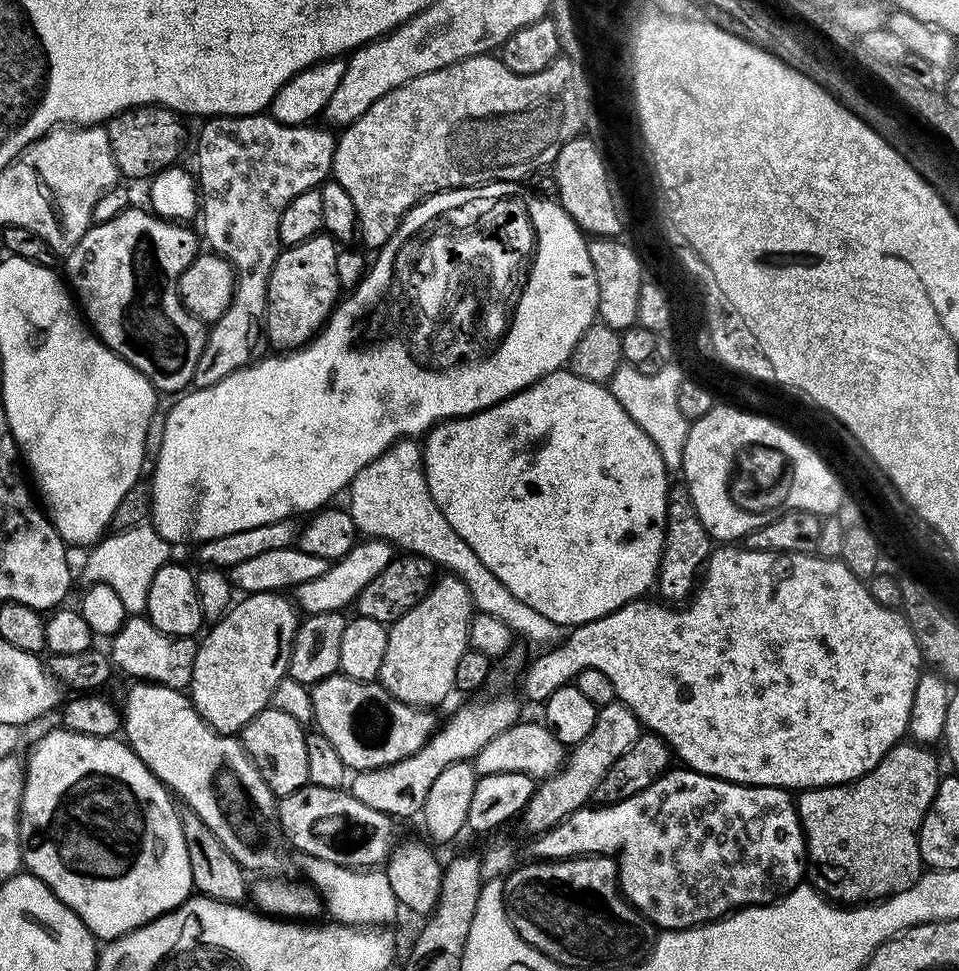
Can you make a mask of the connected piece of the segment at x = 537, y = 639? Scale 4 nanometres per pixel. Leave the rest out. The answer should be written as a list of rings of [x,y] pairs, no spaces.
[[[415,439],[396,441],[381,456],[374,458],[374,462],[362,466],[362,470],[358,470],[348,485],[347,496],[346,507],[354,518],[357,533],[386,540],[401,553],[426,558],[445,573],[457,576],[470,590],[473,609],[482,614],[494,614],[494,618],[510,626],[513,634],[526,636],[532,644],[544,644],[540,646],[559,645],[562,639],[561,625],[550,622],[543,614],[538,614],[538,610],[514,598],[514,594],[510,594],[510,590],[506,590],[506,586],[502,586],[502,582],[498,582],[498,578],[486,570],[482,558],[478,558],[478,554],[466,546],[458,530],[446,522],[446,514],[438,510],[434,494],[430,494],[430,486],[426,486],[422,448]]]

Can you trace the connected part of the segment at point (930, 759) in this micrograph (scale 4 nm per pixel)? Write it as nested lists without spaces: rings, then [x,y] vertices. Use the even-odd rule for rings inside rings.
[[[901,742],[885,754],[884,758],[878,762],[878,766],[874,766],[864,776],[860,776],[856,780],[852,780],[848,784],[831,784],[825,788],[806,788],[799,793],[796,800],[796,809],[800,815],[800,824],[804,827],[804,838],[808,845],[807,863],[810,865],[810,880],[817,889],[827,899],[841,906],[859,906],[865,902],[879,902],[885,900],[887,896],[898,894],[902,890],[910,890],[914,886],[914,882],[918,882],[922,871],[922,861],[920,859],[920,847],[918,846],[918,834],[922,826],[922,818],[926,814],[926,810],[930,810],[930,802],[934,802],[934,794],[940,785],[940,777],[942,769],[936,761],[936,756],[932,753],[931,747],[918,744],[915,742]]]

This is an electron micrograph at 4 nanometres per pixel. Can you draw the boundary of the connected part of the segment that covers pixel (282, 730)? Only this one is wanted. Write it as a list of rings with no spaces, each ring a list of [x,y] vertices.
[[[266,707],[238,733],[238,739],[244,745],[246,754],[258,768],[258,774],[266,778],[266,786],[279,798],[286,794],[294,794],[302,785],[308,783],[306,774],[306,735],[305,725],[294,722],[286,710]]]

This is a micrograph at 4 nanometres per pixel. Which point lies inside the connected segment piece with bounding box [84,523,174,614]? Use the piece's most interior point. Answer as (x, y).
(127, 561)

